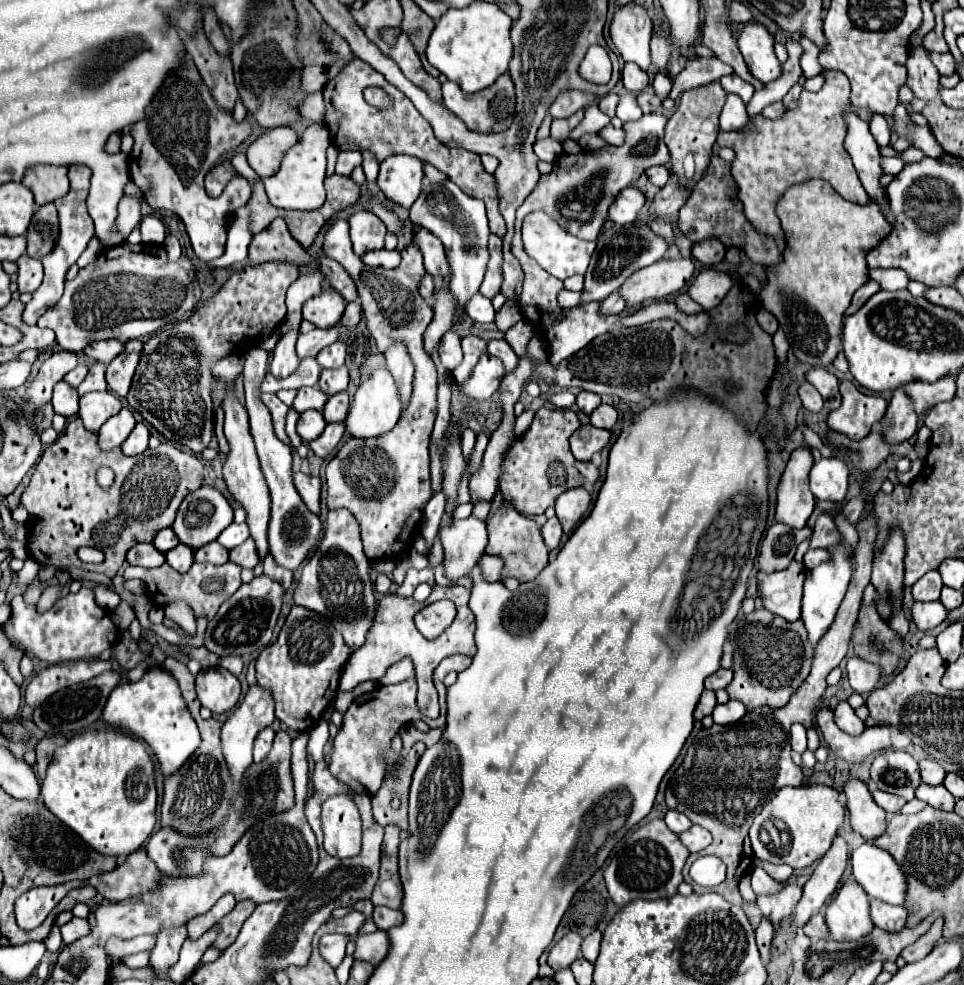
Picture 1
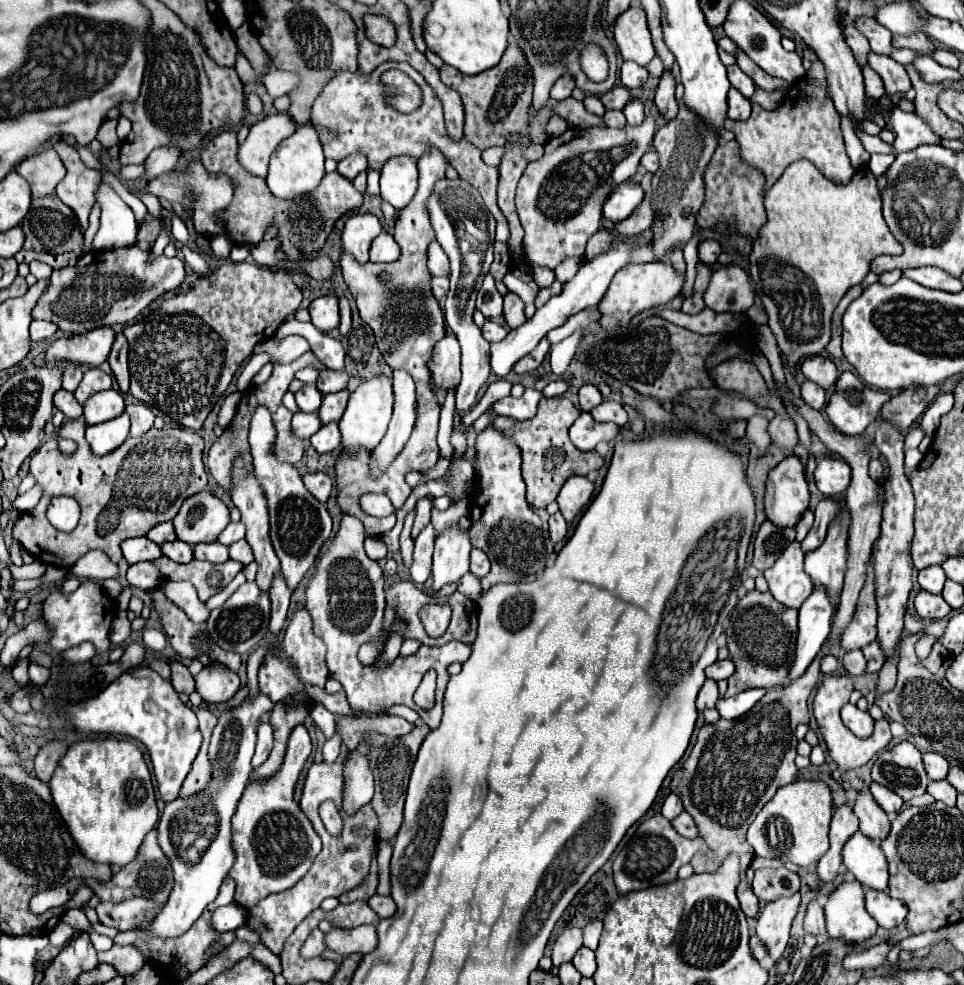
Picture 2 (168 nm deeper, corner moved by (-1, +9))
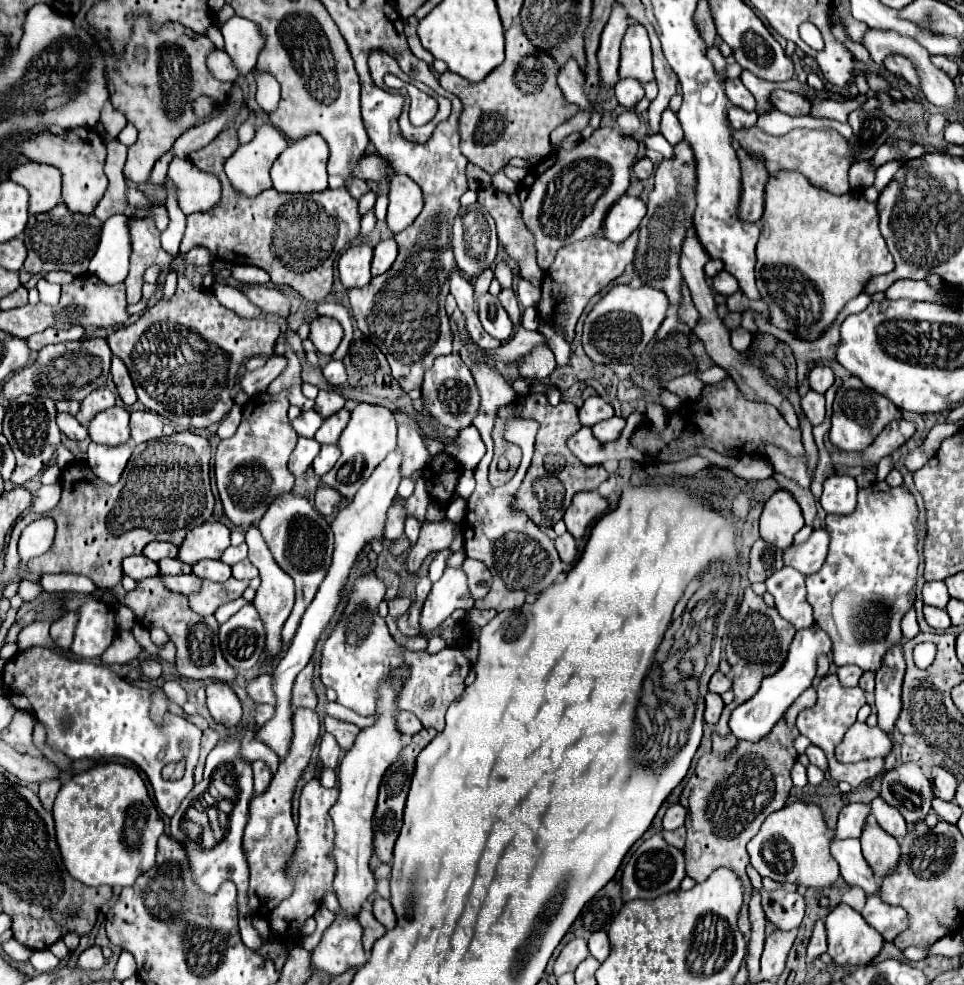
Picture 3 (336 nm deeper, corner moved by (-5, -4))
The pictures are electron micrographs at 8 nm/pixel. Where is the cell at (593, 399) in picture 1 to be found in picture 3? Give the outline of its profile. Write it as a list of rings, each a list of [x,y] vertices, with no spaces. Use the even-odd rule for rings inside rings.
[[[591,396],[585,400],[585,404],[579,408],[579,420],[583,426],[595,426],[601,420],[607,420],[613,416],[611,404],[607,404],[601,396]]]

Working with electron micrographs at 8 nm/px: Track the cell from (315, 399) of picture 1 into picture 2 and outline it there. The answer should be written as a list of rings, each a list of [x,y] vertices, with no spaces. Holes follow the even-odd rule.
[[[307,385],[301,391],[297,391],[295,399],[297,399],[299,411],[303,411],[303,413],[315,413],[319,409],[319,405],[321,405],[321,393],[313,385]]]

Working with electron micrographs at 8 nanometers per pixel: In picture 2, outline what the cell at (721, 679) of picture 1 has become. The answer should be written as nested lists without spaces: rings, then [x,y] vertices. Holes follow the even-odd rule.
[[[725,659],[725,661],[715,661],[713,665],[709,665],[705,669],[705,675],[713,681],[719,681],[719,679],[729,679],[735,671],[735,665],[731,659]]]

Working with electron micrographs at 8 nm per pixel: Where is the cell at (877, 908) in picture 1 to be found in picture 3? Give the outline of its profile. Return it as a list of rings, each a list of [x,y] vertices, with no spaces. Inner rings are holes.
[[[877,894],[867,898],[867,904],[863,908],[863,918],[867,924],[879,930],[879,934],[885,938],[885,942],[893,942],[897,934],[905,932],[909,926],[907,912],[899,906],[885,904]]]

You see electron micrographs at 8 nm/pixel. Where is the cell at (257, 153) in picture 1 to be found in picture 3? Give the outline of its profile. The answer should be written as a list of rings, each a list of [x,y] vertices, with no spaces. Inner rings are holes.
[[[265,124],[261,128],[257,128],[255,138],[249,144],[243,144],[227,162],[225,162],[225,172],[229,176],[229,180],[233,182],[235,190],[247,194],[247,196],[257,196],[263,190],[271,188],[271,178],[269,178],[269,170],[273,166],[273,162],[277,160],[277,156],[289,146],[285,134],[281,134],[281,130],[277,130],[273,124]]]

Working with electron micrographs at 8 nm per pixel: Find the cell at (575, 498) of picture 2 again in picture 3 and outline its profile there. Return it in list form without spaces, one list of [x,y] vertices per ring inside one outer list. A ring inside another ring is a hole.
[[[597,490],[593,492],[581,492],[573,496],[571,506],[565,510],[565,524],[567,530],[575,536],[581,538],[585,534],[585,530],[591,526],[593,520],[601,518],[607,510],[607,500],[599,496]]]

